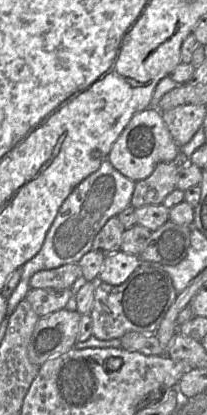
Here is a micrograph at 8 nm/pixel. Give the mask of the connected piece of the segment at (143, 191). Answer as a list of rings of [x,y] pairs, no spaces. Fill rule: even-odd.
[[[179,150],[170,162],[159,163],[152,174],[135,183],[131,205],[137,209],[145,205],[161,205],[177,189],[179,173],[189,165],[190,157]]]

